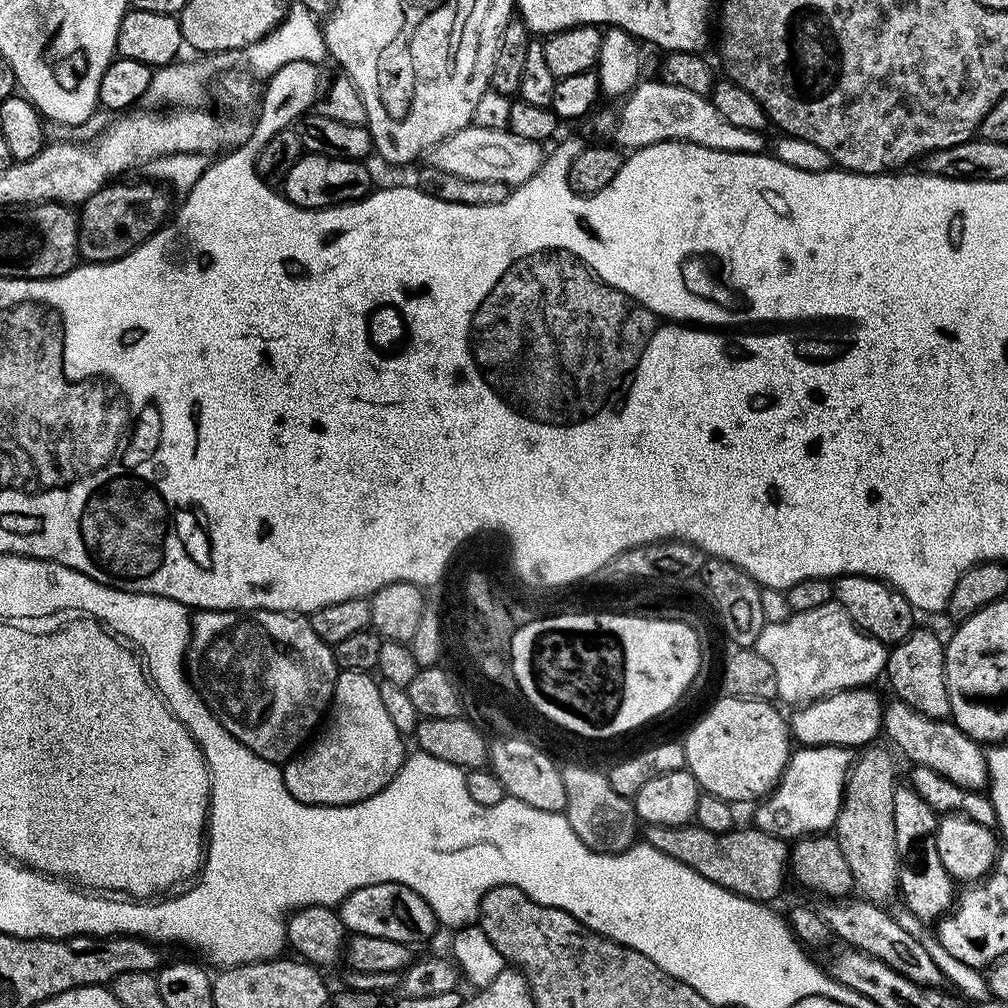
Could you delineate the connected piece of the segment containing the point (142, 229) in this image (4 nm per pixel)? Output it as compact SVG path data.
M151 179L148 180L132 180L129 184L109 182L95 192L89 200L79 205L78 250L81 261L90 264L109 264L111 260L122 258L135 250L139 244L146 242L169 219L170 208L168 212L168 196L163 192L165 189L157 186Z

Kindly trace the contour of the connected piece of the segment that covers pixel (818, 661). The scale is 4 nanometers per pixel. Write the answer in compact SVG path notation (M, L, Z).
M835 602L792 614L784 621L765 623L754 647L770 662L778 678L779 699L791 706L812 704L847 688L871 685L871 680L881 679L889 654L885 645L862 631Z

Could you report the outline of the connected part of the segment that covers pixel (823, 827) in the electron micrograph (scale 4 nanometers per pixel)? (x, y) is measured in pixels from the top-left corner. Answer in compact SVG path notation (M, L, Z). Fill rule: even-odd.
M842 746L797 747L789 756L776 787L755 805L755 827L789 842L802 836L831 833L844 801L844 787L853 759L853 749Z

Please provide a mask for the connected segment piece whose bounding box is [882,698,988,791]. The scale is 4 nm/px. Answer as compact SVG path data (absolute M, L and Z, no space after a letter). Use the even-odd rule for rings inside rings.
M891 699L884 708L883 733L916 766L929 766L955 785L983 791L988 784L988 762L983 747L950 720L926 718L909 704Z

